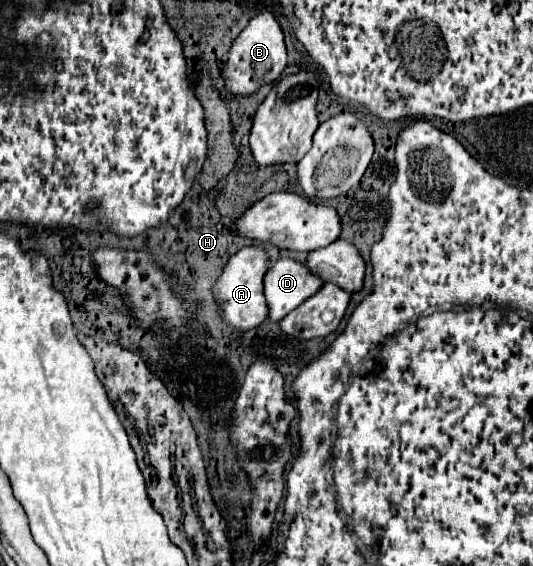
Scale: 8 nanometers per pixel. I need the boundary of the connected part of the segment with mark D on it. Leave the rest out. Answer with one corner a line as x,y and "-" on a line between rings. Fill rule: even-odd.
278,259
264,275
264,295
268,303
268,319
280,321
310,295
314,295
324,281
310,273
310,269
294,259

